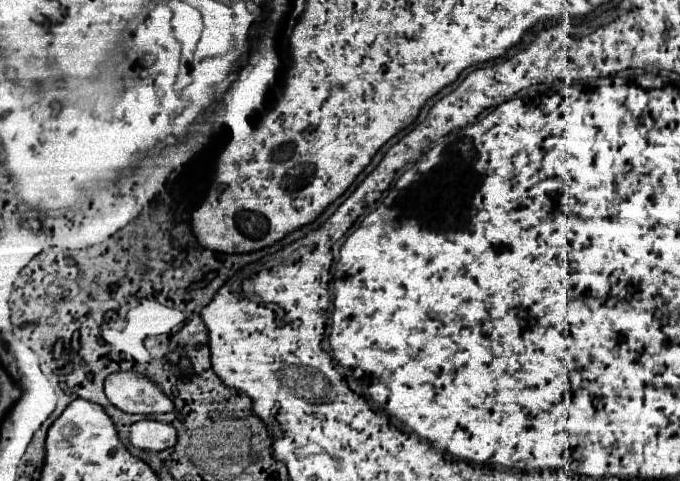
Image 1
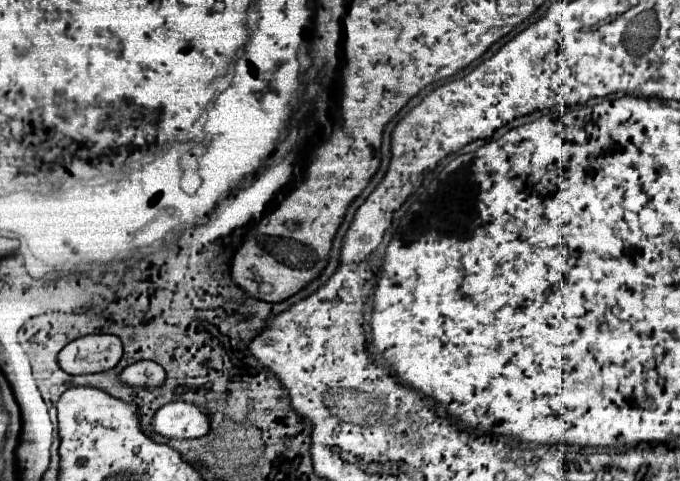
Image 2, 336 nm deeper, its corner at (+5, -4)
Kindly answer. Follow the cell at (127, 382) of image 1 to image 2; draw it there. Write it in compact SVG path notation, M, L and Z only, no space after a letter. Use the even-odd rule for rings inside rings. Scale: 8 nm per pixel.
M136 361L120 371L120 381L128 387L138 389L158 389L164 385L164 369L154 361Z

